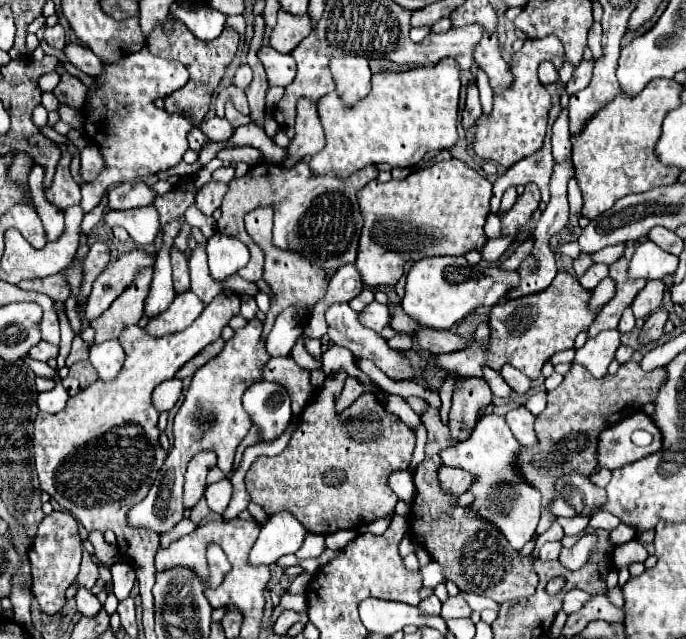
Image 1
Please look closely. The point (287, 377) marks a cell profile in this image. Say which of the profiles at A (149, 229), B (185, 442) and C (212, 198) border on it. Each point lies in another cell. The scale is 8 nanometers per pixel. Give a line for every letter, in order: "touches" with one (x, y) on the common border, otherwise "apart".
A: apart
B: touches (263, 369)
C: apart

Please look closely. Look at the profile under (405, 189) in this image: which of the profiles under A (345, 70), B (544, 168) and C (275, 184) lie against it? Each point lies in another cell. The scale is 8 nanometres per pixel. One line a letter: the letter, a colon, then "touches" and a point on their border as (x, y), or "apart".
A: apart
B: touches (490, 198)
C: touches (361, 215)

